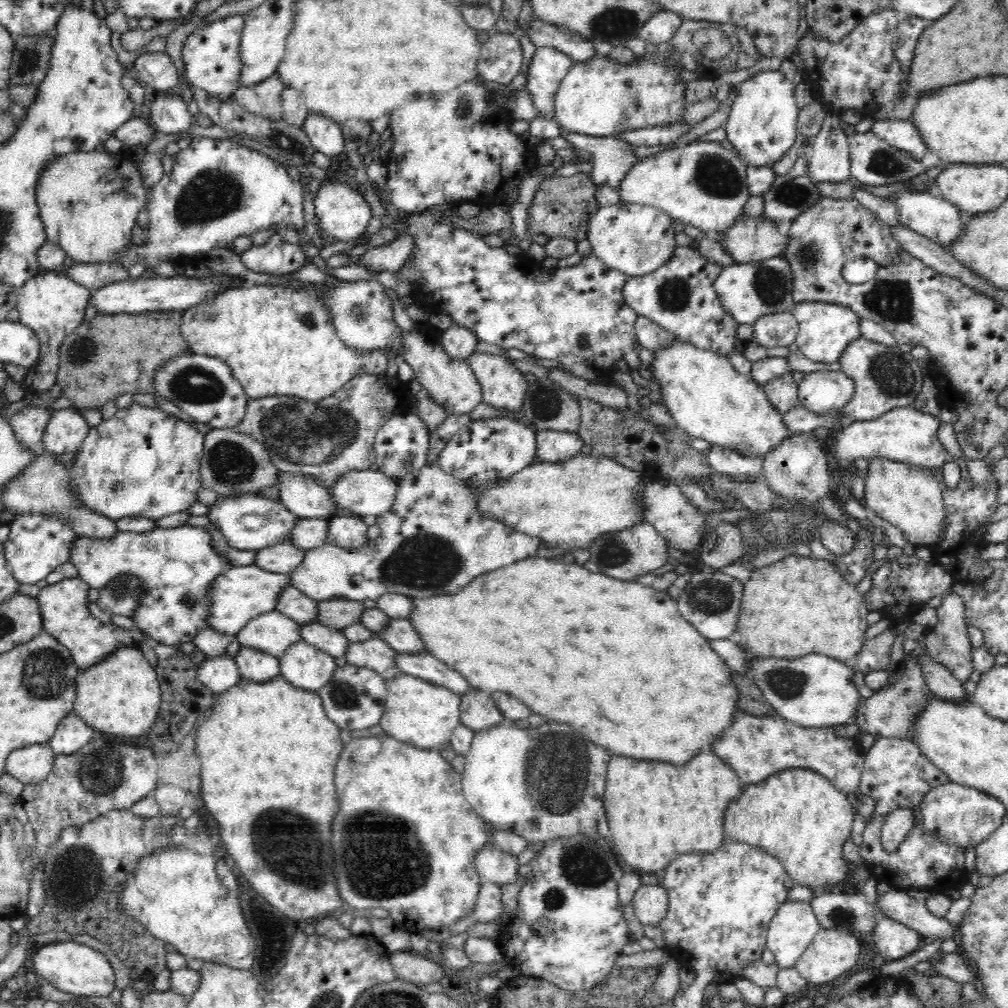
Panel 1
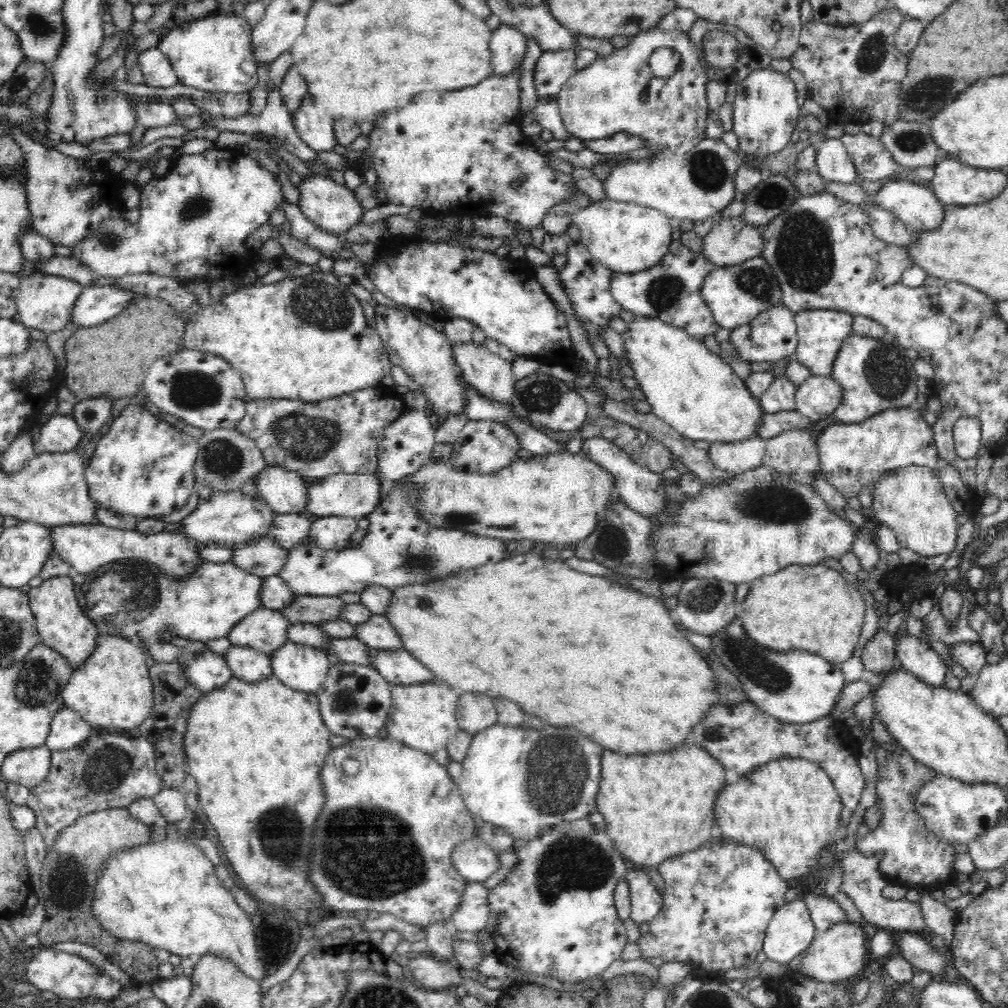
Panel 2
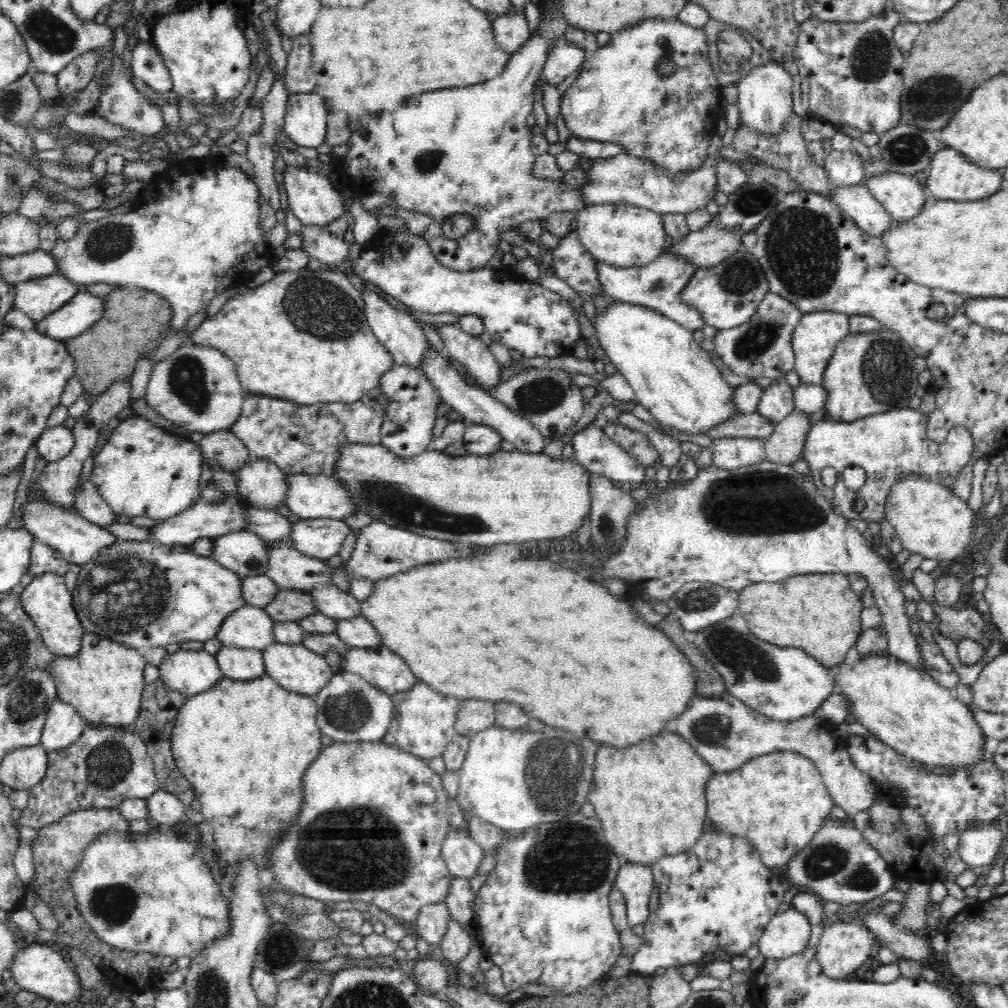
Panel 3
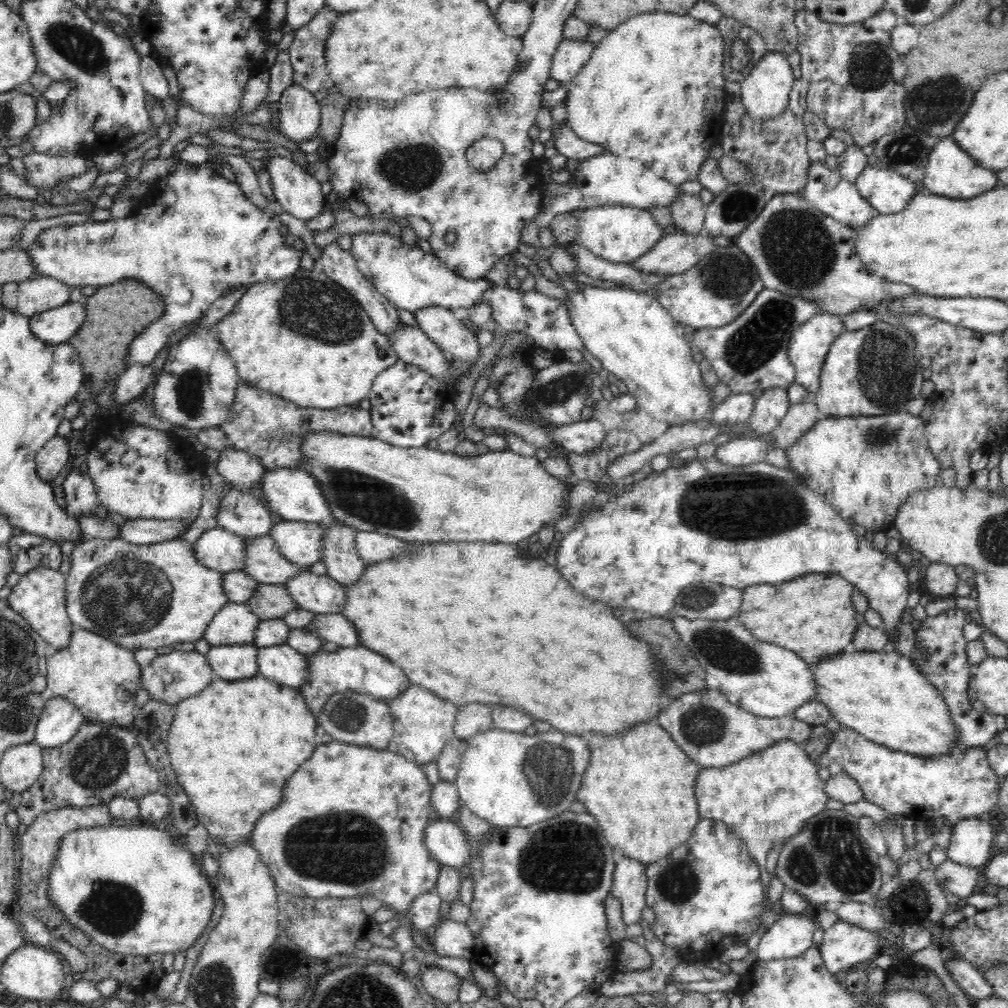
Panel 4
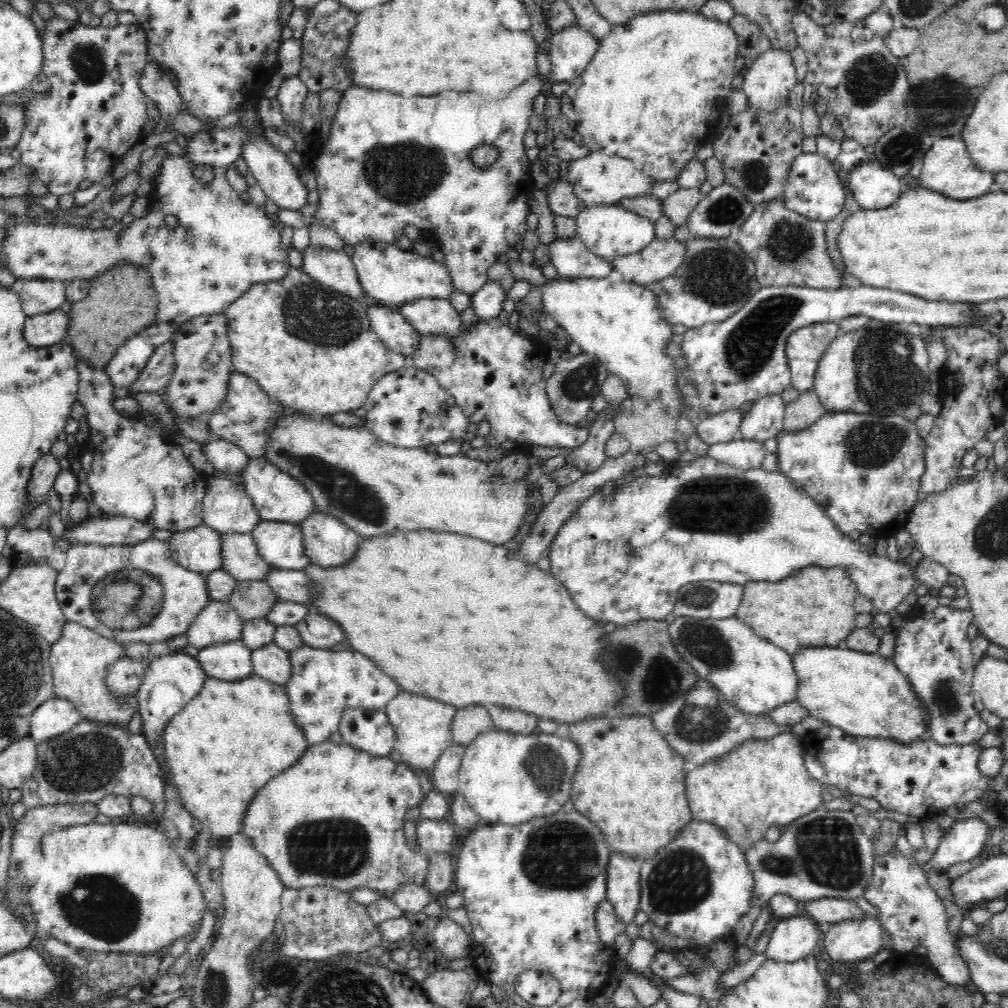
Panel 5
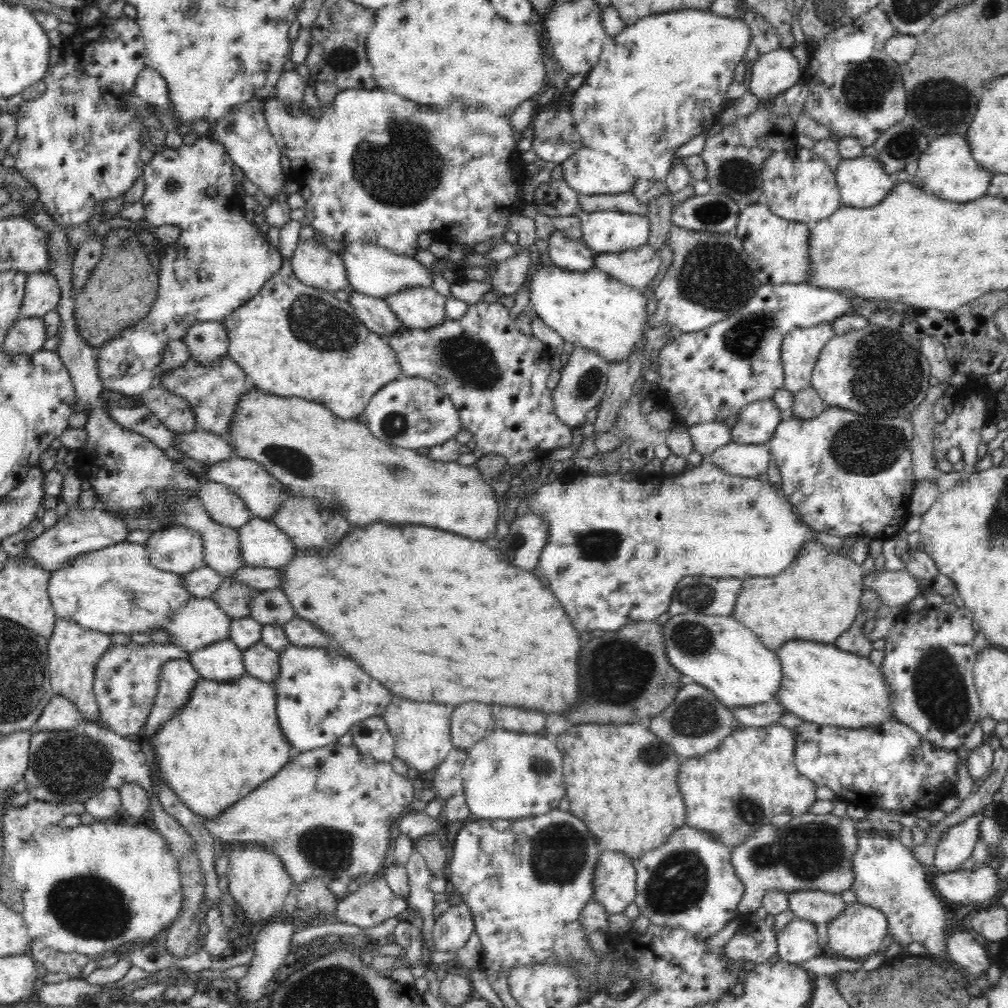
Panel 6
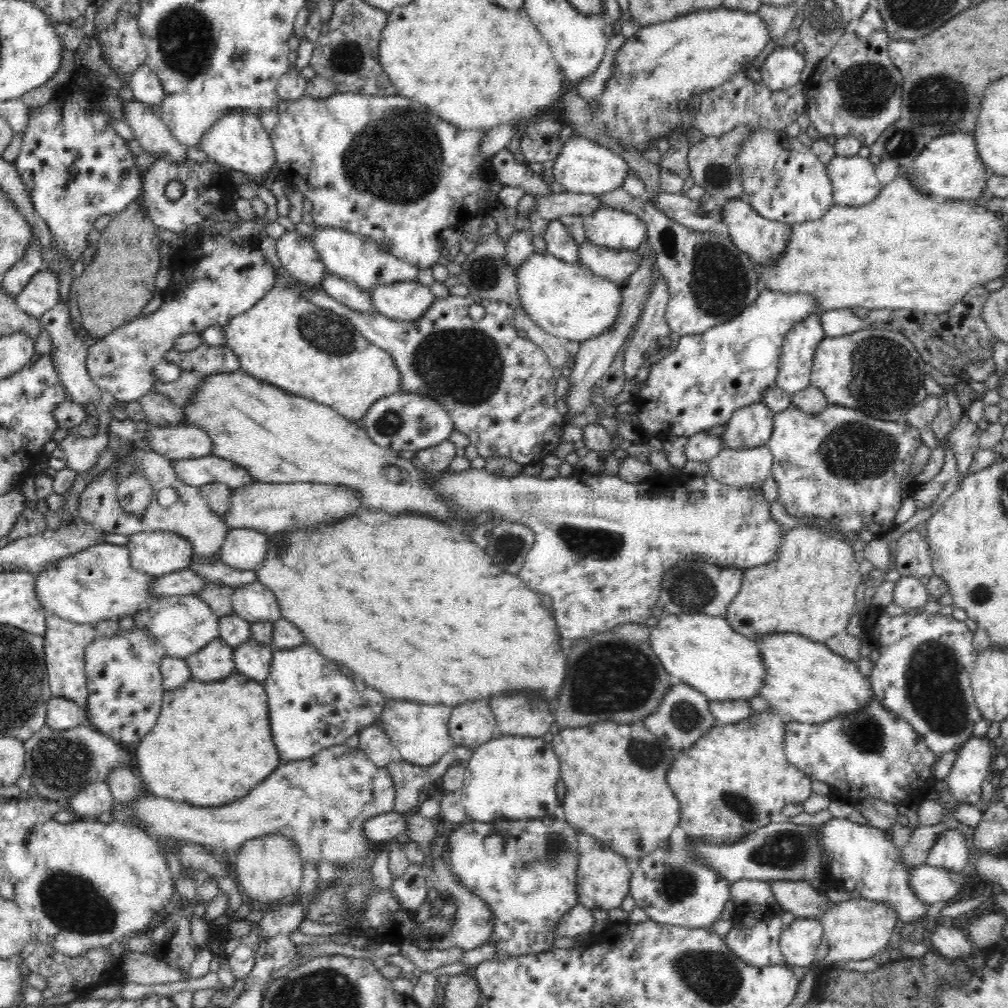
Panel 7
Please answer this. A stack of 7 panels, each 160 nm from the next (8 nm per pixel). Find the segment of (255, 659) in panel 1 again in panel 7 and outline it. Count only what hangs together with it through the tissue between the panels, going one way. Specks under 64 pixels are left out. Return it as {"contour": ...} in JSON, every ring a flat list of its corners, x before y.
{"contour":[[218,638,187,656,185,661,194,679,204,682,219,681,235,672,233,652,234,647]]}

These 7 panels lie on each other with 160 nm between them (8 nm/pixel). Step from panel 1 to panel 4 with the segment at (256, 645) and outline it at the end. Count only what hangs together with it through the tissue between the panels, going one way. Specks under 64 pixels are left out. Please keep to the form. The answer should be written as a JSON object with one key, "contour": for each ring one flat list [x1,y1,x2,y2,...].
{"contour":[[245,603,225,604,208,623,203,639,212,647,253,644,254,631,259,625,256,616]]}

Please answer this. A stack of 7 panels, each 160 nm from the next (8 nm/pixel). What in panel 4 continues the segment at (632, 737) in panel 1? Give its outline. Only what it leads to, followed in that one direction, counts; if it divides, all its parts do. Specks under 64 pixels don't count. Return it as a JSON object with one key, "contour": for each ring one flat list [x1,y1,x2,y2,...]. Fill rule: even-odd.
{"contour":[[434,542,434,544,414,544,414,548,406,553,406,556,381,560,380,562,367,565,355,583,346,586,344,606,341,613,356,626,360,639,360,645,390,658,398,666,402,666,404,674,410,680,409,684,418,684,428,690,432,690,436,696,446,698,450,702,460,706,470,702,494,702,504,706,516,706,522,708,526,714,532,714,536,720,548,720,554,728,562,732,572,734,584,734,584,732,598,732,598,734,622,734,640,722,648,720,648,714,658,715,660,708,672,704,676,699,664,700,666,704,660,704,660,688,654,674,654,668,658,672,659,660,651,652,651,646,642,644,640,640,634,640,626,634,626,625,622,626,618,618,612,616,610,608,600,606,572,590,572,586,558,574,554,566,548,566,544,560,524,560,518,556,518,550,514,543,489,543,489,542],[510,562,510,576,492,576,492,574,504,574,504,570]]}

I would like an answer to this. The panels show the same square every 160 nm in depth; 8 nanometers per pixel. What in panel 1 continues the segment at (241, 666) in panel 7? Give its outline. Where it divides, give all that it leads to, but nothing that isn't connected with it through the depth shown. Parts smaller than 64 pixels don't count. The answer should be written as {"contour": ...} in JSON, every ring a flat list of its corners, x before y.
{"contour":[[302,640,279,656,280,676,306,691,317,692,328,684,337,668,334,656]]}

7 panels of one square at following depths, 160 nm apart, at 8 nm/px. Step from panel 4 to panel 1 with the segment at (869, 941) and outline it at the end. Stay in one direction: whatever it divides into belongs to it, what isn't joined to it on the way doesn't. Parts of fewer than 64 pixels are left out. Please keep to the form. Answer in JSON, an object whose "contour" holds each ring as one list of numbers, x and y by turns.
{"contour":[[821,928,794,968,808,983,824,984,848,974,858,964,858,956,860,944,856,934]]}

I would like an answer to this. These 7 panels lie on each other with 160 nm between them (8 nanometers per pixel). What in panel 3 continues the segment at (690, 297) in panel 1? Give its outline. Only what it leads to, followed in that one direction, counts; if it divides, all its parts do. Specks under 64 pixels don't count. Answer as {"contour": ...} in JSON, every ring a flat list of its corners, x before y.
{"contour":[[664,255,650,264,639,267,617,267,597,261,597,272,606,295,615,300,648,307,681,324,691,331,702,330,706,325,700,313,680,300,682,290,688,286,698,267,690,265,686,259,678,255]]}

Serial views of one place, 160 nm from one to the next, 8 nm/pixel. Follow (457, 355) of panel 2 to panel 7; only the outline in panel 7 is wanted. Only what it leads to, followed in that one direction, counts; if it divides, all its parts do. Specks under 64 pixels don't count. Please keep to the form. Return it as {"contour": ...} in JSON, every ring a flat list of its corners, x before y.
{"contour":[[406,281,376,286,369,291,376,313,399,320,413,321,438,299,428,286,418,281]]}

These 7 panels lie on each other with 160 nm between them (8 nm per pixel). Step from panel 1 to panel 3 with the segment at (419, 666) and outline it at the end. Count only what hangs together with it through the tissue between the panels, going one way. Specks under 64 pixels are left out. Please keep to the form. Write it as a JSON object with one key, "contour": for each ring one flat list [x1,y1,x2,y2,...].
{"contour":[[382,644,348,649,335,674,340,672,353,672,388,695,409,690,418,681,405,660]]}

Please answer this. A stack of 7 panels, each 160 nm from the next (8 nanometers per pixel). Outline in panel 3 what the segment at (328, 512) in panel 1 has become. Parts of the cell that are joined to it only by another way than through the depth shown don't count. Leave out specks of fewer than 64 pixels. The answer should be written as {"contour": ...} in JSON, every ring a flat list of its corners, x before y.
{"contour":[[264,459,248,461,235,472,235,475,238,477,238,498,254,507,283,510,286,494,288,494,287,478,289,475,282,472,279,466]]}

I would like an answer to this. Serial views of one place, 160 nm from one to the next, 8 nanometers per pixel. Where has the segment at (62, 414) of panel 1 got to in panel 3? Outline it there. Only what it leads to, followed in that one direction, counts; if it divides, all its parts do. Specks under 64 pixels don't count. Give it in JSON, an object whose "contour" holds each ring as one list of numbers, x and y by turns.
{"contour":[[58,425,42,432,37,440,37,451,47,462,56,462,70,454,74,445,73,431,64,425]]}

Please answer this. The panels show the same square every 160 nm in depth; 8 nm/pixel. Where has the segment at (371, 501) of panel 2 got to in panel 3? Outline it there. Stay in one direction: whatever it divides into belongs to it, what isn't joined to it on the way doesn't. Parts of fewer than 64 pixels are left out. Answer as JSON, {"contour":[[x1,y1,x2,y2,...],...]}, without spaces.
{"contour":[[293,474,287,478,288,494,283,511,294,519,344,519,355,512,350,493,335,476]]}

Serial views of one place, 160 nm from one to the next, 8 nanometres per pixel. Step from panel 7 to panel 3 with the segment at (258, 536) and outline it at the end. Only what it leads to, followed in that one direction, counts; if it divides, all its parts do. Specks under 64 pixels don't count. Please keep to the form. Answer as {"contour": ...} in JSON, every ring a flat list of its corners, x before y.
{"contour":[[294,519,288,540,298,552,327,560,339,554,350,532,342,519]]}

